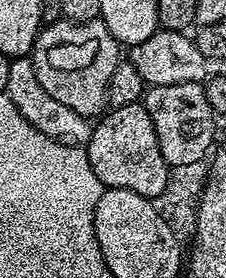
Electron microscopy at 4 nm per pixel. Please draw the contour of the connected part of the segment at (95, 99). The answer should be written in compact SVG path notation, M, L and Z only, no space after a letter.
M99 18L85 23L57 21L47 24L36 36L30 58L38 85L42 85L42 89L46 89L54 101L62 101L62 105L74 109L74 113L93 117L105 110L108 82L110 77L114 77L116 66L122 62L120 51L121 44L117 43L110 29L106 29Z

